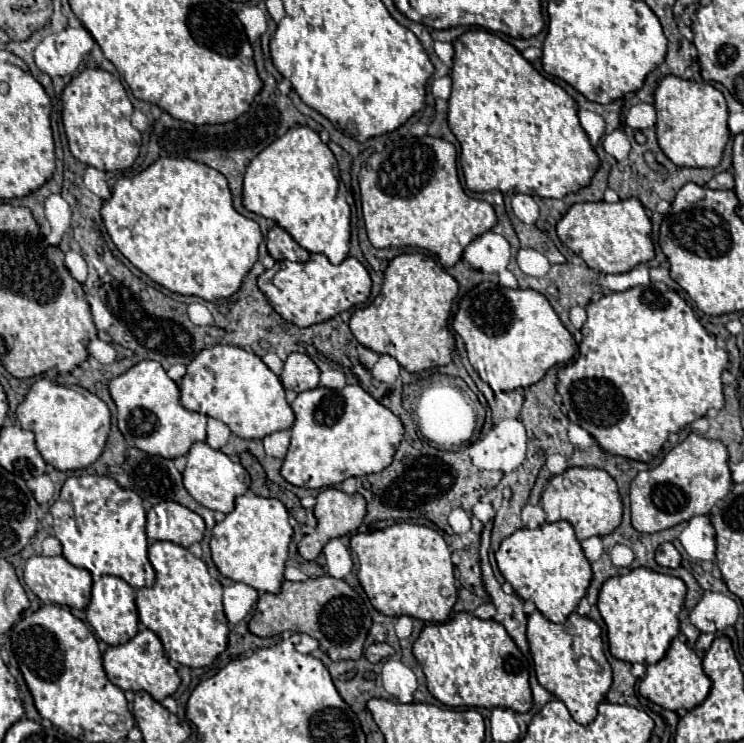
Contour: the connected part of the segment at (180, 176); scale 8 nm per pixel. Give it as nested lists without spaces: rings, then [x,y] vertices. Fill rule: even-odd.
[[[162,157],[136,177],[118,179],[112,197],[104,201],[100,213],[110,239],[134,267],[172,293],[196,295],[206,301],[230,297],[240,289],[242,279],[258,259],[258,247],[262,243],[258,223],[246,219],[232,207],[226,177],[192,159]]]

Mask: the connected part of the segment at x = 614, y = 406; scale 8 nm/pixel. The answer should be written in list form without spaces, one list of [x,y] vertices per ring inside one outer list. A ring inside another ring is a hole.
[[[638,285],[638,287],[626,289],[626,291],[608,293],[608,295],[602,295],[600,299],[596,299],[596,301],[590,301],[588,307],[586,307],[586,313],[588,313],[588,319],[580,329],[582,337],[584,337],[580,341],[580,357],[574,363],[570,363],[570,365],[566,365],[558,371],[556,389],[562,397],[562,405],[564,405],[562,411],[566,413],[566,417],[572,423],[578,423],[582,429],[590,431],[590,435],[594,435],[594,439],[596,439],[596,443],[600,445],[602,451],[608,451],[608,453],[620,455],[620,457],[628,457],[628,459],[634,459],[634,461],[650,463],[658,455],[658,451],[662,449],[662,445],[664,445],[664,441],[668,439],[670,433],[676,433],[682,427],[696,421],[698,417],[704,417],[708,413],[708,409],[720,409],[724,405],[720,375],[726,369],[728,353],[716,345],[716,339],[700,325],[692,307],[678,293],[674,293],[670,289],[664,289],[664,287],[658,287],[658,285],[648,285],[648,287]]]

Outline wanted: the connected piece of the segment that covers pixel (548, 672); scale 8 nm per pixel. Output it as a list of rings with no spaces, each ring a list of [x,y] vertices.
[[[534,611],[528,617],[526,639],[534,659],[538,683],[568,707],[576,723],[592,723],[596,717],[596,707],[606,697],[612,683],[612,669],[602,651],[600,627],[592,619],[578,613],[570,613],[566,623],[556,625],[540,611]]]

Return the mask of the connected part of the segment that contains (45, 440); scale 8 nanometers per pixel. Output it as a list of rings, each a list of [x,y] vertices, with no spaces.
[[[48,379],[36,381],[16,409],[16,421],[22,429],[36,435],[36,447],[42,459],[58,471],[74,471],[92,465],[106,443],[110,431],[110,411],[102,399],[78,385],[58,385]]]

